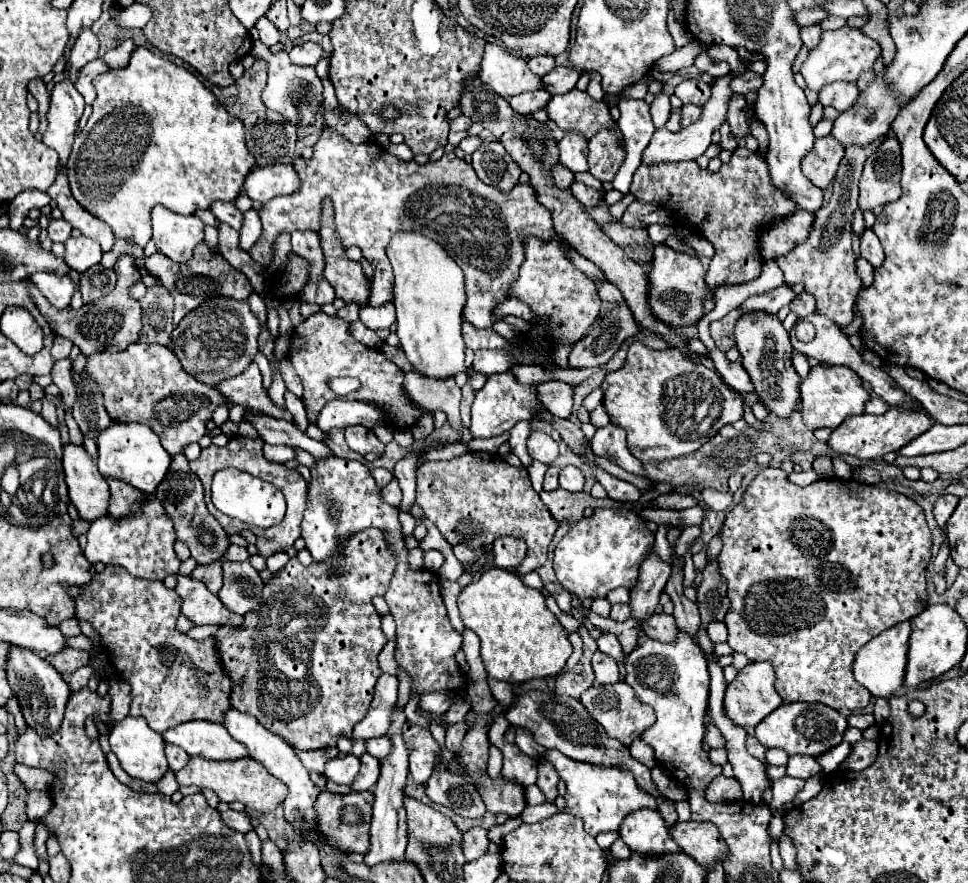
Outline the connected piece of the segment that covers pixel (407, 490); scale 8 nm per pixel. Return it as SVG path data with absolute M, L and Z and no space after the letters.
M410 452L406 458L402 458L396 464L396 478L400 482L400 488L404 492L404 500L400 504L402 512L410 512L410 508L414 506L414 494L416 494L416 468L418 468L418 460L422 454Z

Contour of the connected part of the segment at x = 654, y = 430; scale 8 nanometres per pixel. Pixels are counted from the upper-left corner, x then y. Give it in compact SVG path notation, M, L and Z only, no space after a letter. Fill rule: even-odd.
M640 342L630 346L624 368L610 372L608 386L602 384L602 390L610 422L626 430L628 448L642 462L690 454L722 426L744 416L740 396L714 370L684 358L678 350L650 350ZM670 428L674 428L674 434Z

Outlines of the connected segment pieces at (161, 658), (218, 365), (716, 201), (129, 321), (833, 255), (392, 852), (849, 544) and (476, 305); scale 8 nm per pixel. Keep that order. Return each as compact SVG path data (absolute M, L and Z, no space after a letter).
M112 565L106 566L100 574L94 574L92 580L82 586L82 590L84 596L76 600L76 618L94 626L94 630L104 640L108 658L116 660L116 672L132 686L132 716L146 718L148 726L156 732L164 732L188 720L222 722L224 710L230 708L230 678L220 666L214 638L196 642L176 630L176 618L180 614L182 602L176 590L168 590L162 582L156 580L132 578L124 568Z
M216 296L188 312L172 330L172 350L188 374L200 378L200 382L206 382L208 386L216 386L216 382L222 382L232 374L240 374L240 370L252 362L258 352L258 334L260 322L252 314L248 300Z
M738 146L730 162L722 164L716 174L698 168L696 162L660 162L654 166L642 162L634 172L630 192L634 192L642 202L656 202L672 210L680 222L688 222L690 230L696 228L698 234L714 244L716 254L712 256L712 264L704 278L708 290L702 300L704 314L714 310L716 288L746 284L760 276L760 226L770 218L784 218L796 210L796 206L792 206L780 190L776 192L776 186L768 180L768 164L744 146Z
M130 254L118 256L118 260L114 264L114 270L118 274L116 288L108 296L104 296L104 298L100 298L100 300L96 300L92 304L84 304L80 310L74 310L74 308L56 310L54 306L48 304L44 294L40 294L38 288L32 288L32 284L30 284L30 294L34 296L36 306L40 308L40 312L48 320L54 334L60 334L60 336L66 336L68 340L72 340L82 350L82 354L86 354L86 356L90 356L94 352L104 352L104 350L122 352L130 344L134 344L138 340L140 330L142 330L140 304L138 304L138 300L130 298L130 294L128 294L128 288L132 286L132 282L140 280L140 272L136 268L134 256L130 256Z
M880 136L872 140L866 146L848 146L846 154L840 162L838 174L834 178L834 192L828 202L828 206L822 206L816 212L816 220L812 224L812 232L806 242L796 244L788 254L776 256L776 262L784 274L786 284L798 284L804 282L806 292L814 294L816 298L816 308L818 314L828 316L834 320L840 328L848 326L854 312L852 304L856 300L856 294L860 292L860 278L856 274L856 256L850 248L852 242L852 216L858 208L858 180L862 174L862 166L870 154L878 150L878 146L886 140L888 136Z
M394 706L390 716L390 726L386 730L386 736L392 740L392 752L380 760L380 778L376 786L372 786L372 792L376 794L374 800L374 816L372 816L372 828L370 828L370 842L372 848L368 854L364 854L364 862L368 866L376 866L384 860L400 860L404 858L406 850L406 810L404 810L404 788L406 788L406 776L408 776L408 748L402 740L402 726L408 722L402 708Z
M766 468L762 470L752 484L748 486L744 498L740 504L726 514L726 520L722 524L722 540L724 548L718 556L720 572L728 582L728 598L732 600L732 606L726 614L726 628L728 628L728 644L734 652L746 654L752 662L768 660L774 666L776 672L776 690L782 696L784 702L822 702L834 710L862 710L870 702L868 690L864 690L852 676L852 658L856 656L856 650L876 634L884 632L886 628L892 628L898 622L910 620L918 616L926 604L926 568L932 556L932 532L926 524L924 510L908 496L882 490L880 486L868 486L854 480L818 480L810 486L796 486L784 478L784 472L778 468Z
M324 130L320 140L314 146L312 158L296 158L294 168L300 174L302 186L300 192L292 196L277 196L272 202L266 202L258 214L262 220L262 238L252 246L250 256L268 270L272 264L272 244L274 238L282 232L294 232L294 230L320 230L320 214L322 214L322 202L328 198L332 206L336 208L334 214L334 230L338 234L338 240L344 248L358 246L362 250L362 256L374 266L374 278L372 278L372 294L370 304L382 306L384 302L392 300L392 266L386 258L386 246L390 242L390 236L396 234L396 230L416 230L428 238L438 240L444 250L454 258L454 262L464 270L466 280L466 306L464 306L464 320L468 320L476 328L492 328L496 324L494 308L510 298L510 286L518 278L518 270L524 262L524 242L528 238L538 240L550 240L554 236L554 226L548 210L536 202L536 194L530 184L518 184L512 192L502 194L494 186L486 186L474 172L470 164L466 164L462 158L458 158L454 152L446 152L440 160L428 162L428 164L416 164L414 160L404 162L396 156L390 156L386 150L382 150L376 144L360 144L352 146L344 142L338 134L332 134L330 130Z

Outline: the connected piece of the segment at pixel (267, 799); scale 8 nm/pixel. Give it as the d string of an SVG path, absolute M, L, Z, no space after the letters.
M190 756L188 764L176 772L176 780L180 786L190 786L196 784L200 788L210 788L218 794L222 802L242 802L246 808L254 808L258 812L272 812L280 802L284 802L284 794L288 792L286 786L272 778L264 766L252 758L242 758L242 760L228 760L228 762L216 762L216 760L206 760L200 756Z

